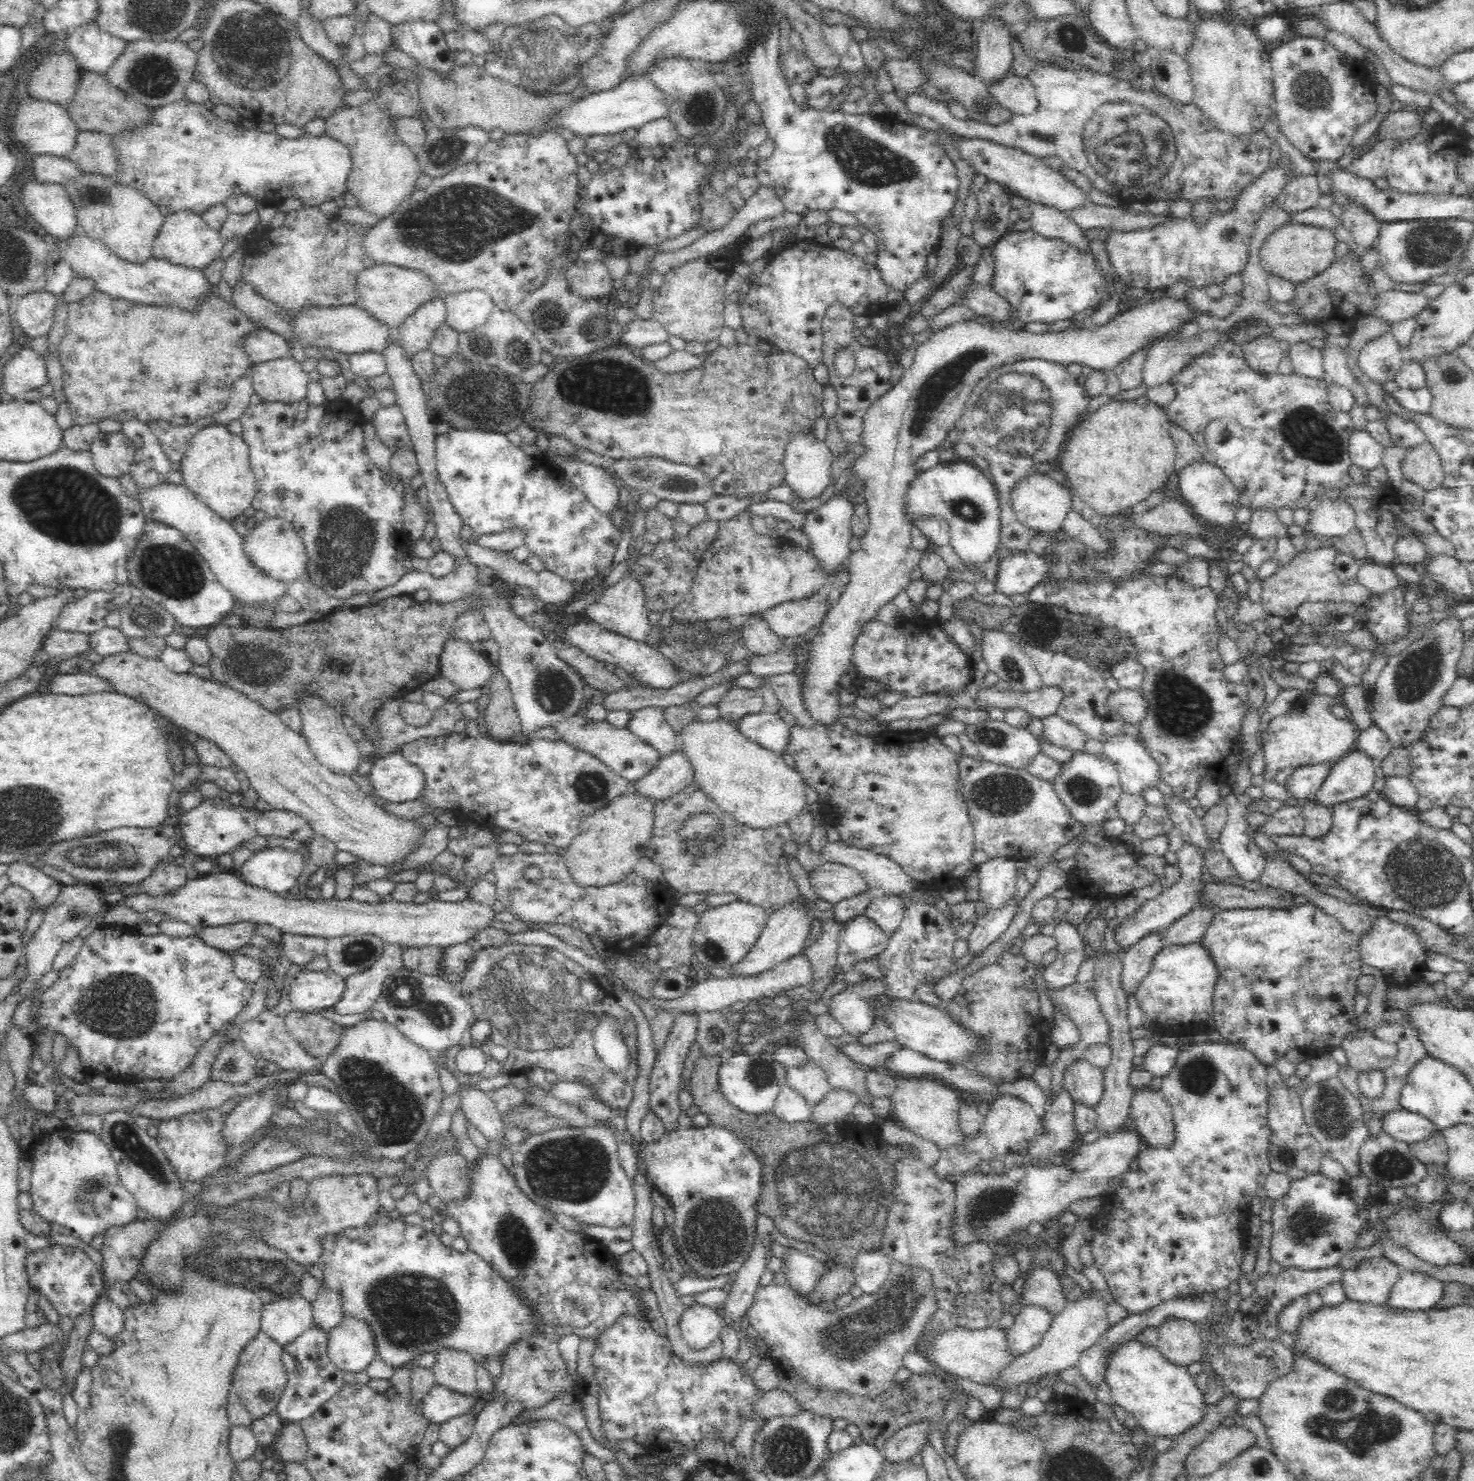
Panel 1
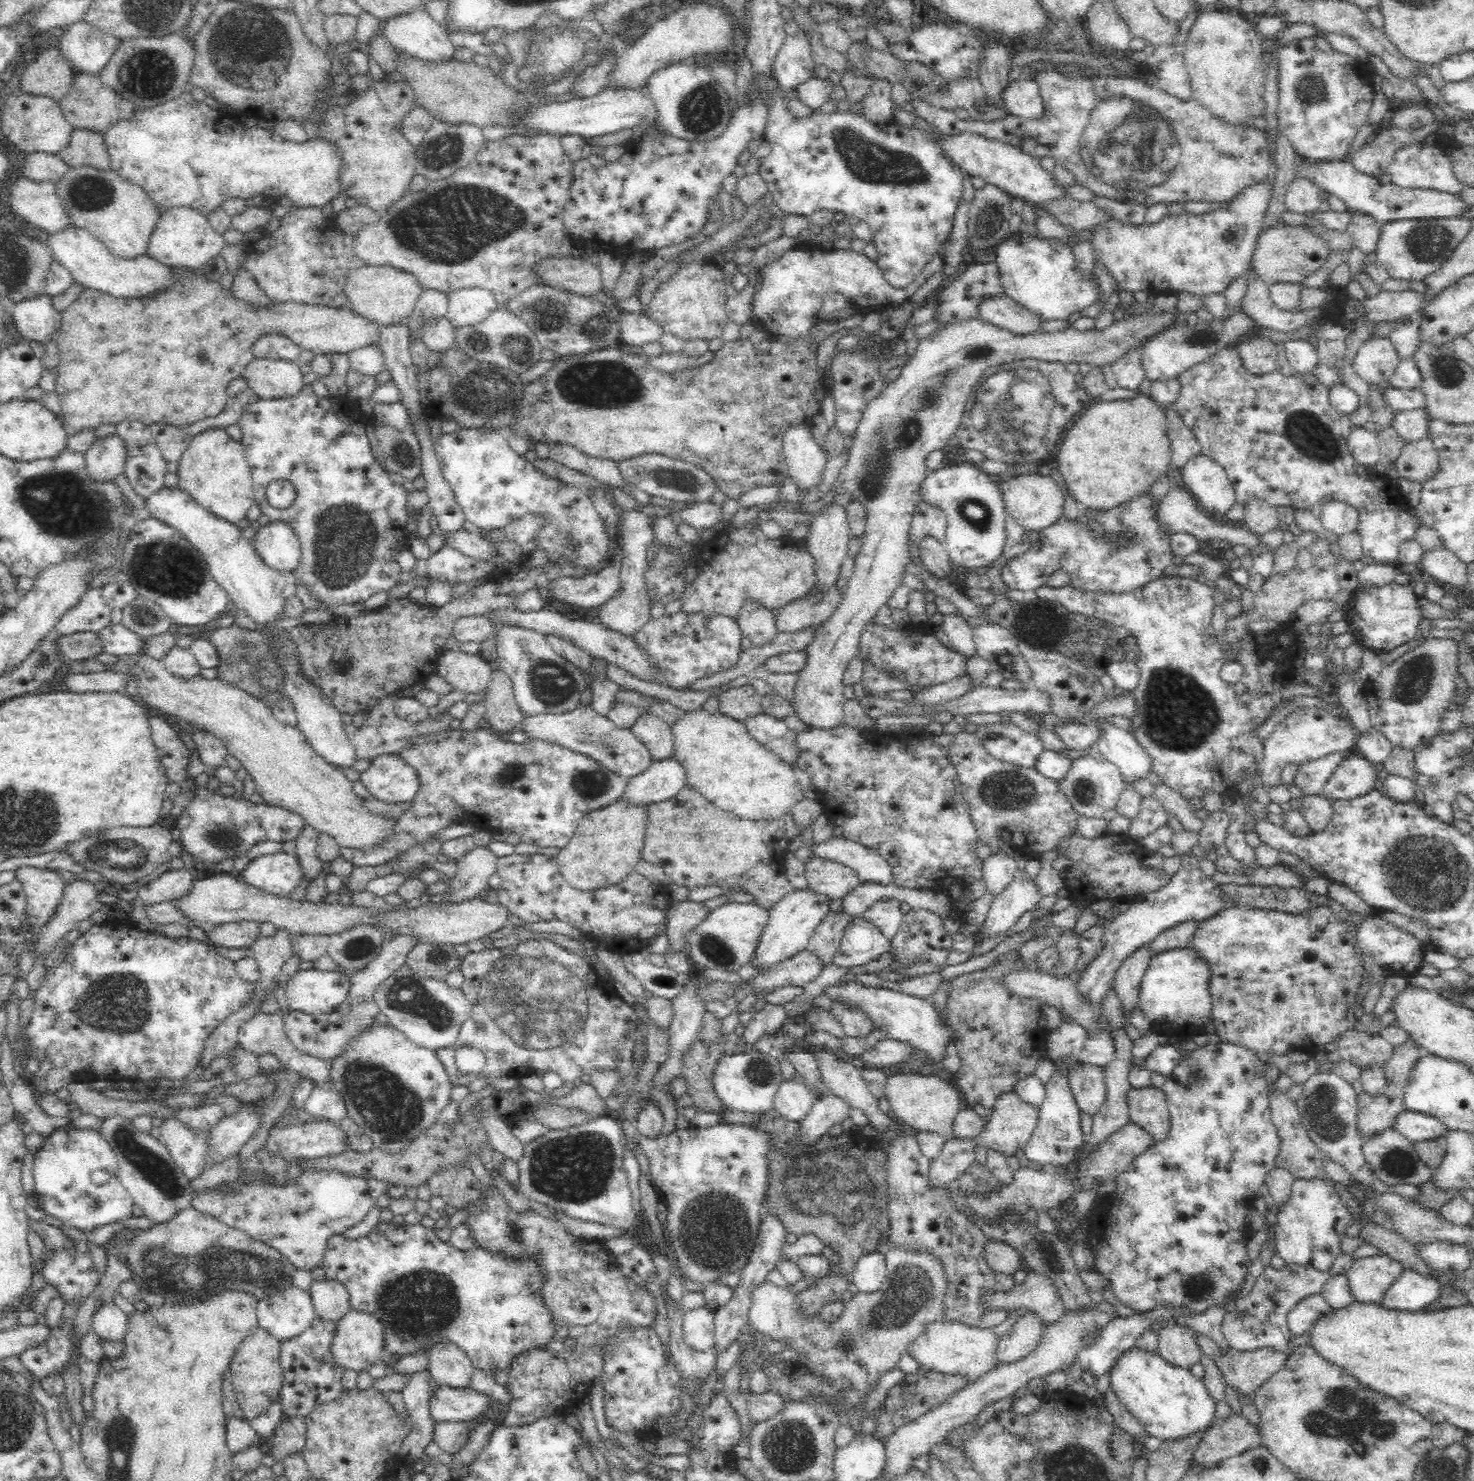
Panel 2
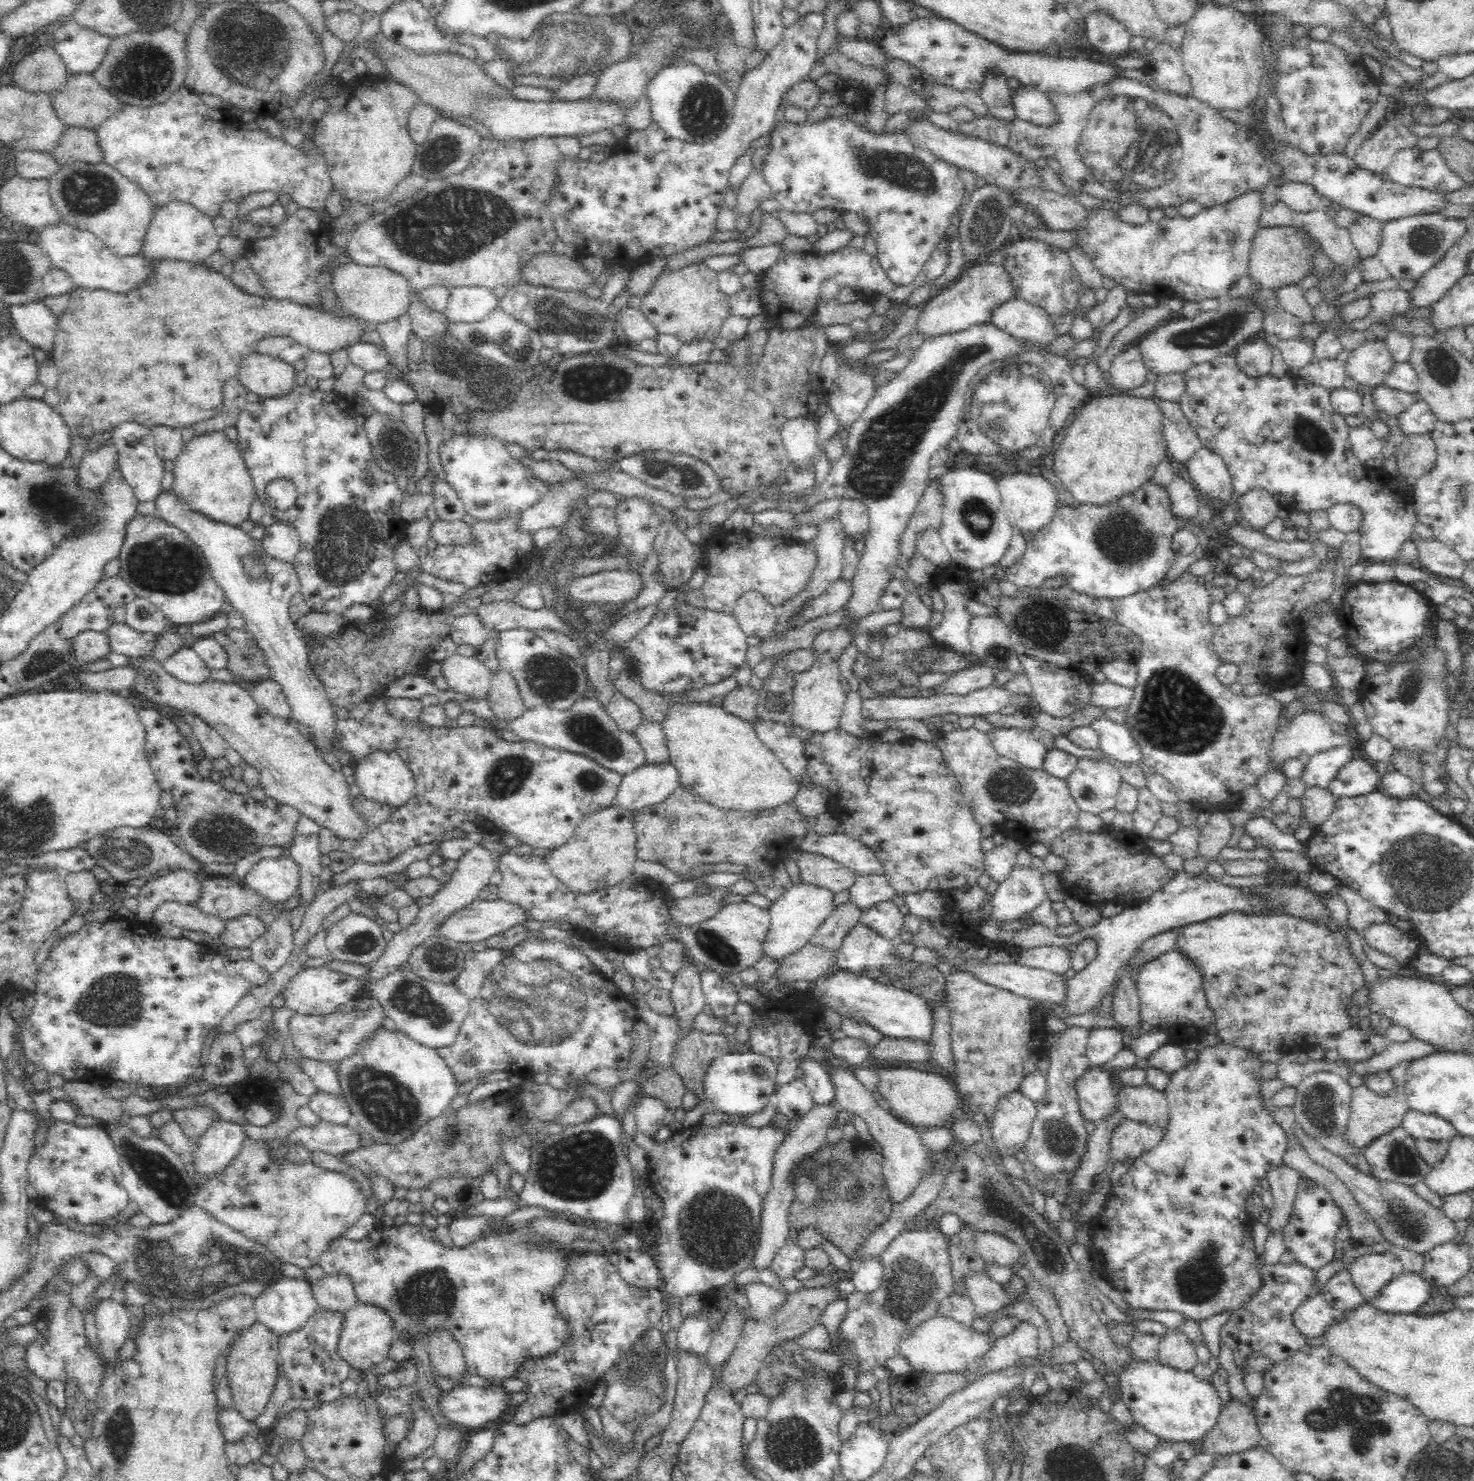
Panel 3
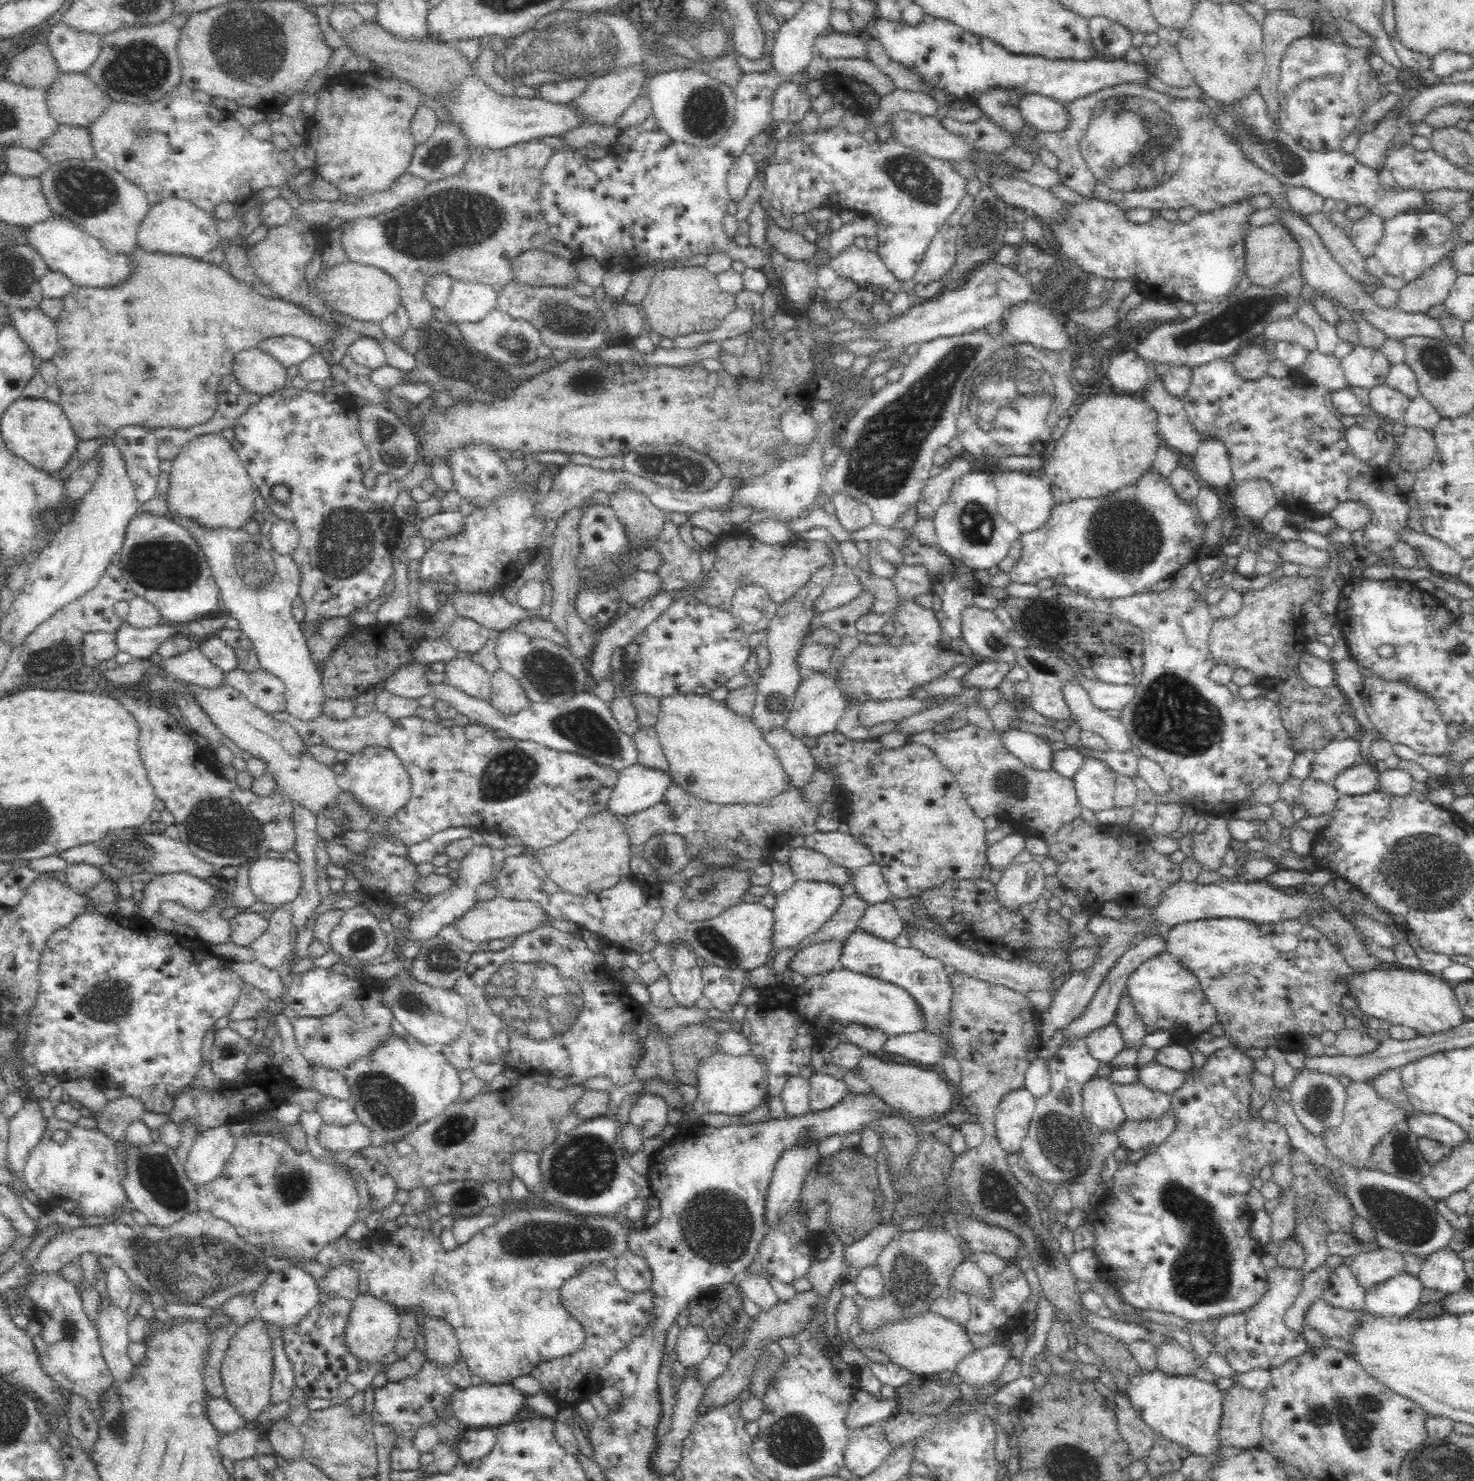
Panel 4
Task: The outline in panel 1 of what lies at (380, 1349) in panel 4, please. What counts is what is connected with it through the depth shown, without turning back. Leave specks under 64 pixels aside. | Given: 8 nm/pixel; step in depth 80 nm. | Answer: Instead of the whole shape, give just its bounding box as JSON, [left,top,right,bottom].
[328,1315,379,1372]

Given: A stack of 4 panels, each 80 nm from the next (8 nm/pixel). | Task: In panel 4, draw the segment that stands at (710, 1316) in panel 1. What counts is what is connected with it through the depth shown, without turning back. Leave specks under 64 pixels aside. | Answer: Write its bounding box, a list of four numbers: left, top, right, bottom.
[676,1324,711,1370]

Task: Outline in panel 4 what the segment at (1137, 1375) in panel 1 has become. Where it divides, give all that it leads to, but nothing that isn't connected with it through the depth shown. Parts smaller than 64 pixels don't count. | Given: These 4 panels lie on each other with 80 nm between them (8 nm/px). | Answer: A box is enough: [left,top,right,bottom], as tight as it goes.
[1128,1369,1225,1465]

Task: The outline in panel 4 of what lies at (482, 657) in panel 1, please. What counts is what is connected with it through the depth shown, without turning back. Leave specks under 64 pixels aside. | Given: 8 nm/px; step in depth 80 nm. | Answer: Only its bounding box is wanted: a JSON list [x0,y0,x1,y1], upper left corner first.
[445,655,491,702]

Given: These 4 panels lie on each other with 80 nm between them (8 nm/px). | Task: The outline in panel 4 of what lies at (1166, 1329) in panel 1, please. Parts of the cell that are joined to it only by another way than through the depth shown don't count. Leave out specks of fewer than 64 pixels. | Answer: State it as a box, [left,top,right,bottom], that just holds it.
[1157,1337,1199,1376]

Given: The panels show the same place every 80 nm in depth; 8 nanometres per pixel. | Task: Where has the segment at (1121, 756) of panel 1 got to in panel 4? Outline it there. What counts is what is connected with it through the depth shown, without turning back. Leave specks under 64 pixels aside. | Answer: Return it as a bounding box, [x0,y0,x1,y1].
[1061,678,1134,752]

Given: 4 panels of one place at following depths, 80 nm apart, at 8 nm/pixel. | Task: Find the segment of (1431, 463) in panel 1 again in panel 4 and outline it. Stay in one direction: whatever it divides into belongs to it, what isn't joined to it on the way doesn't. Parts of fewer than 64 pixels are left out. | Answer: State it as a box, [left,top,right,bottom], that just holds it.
[1399,424,1437,473]

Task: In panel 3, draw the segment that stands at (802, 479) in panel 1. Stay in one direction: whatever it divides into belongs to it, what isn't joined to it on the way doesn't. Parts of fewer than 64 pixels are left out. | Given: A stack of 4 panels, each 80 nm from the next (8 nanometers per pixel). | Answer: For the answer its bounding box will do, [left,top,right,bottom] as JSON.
[781,415,817,466]

